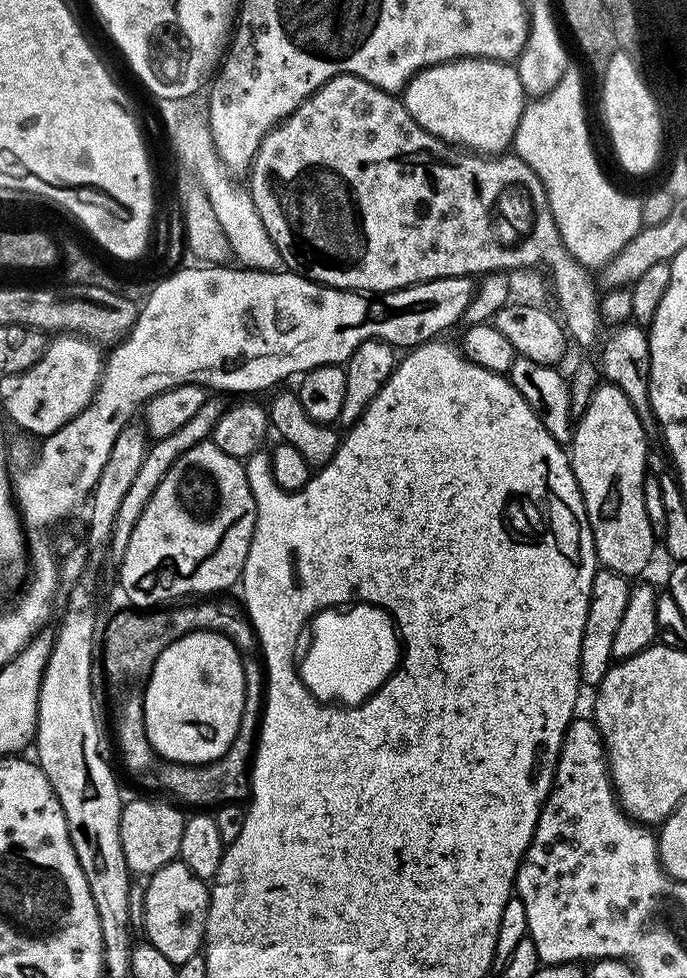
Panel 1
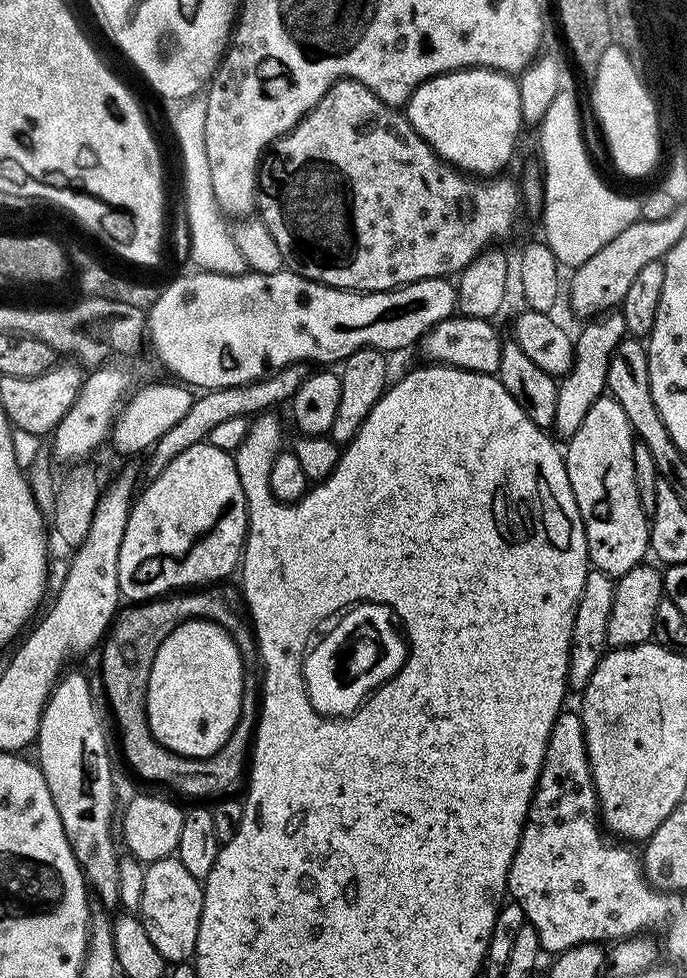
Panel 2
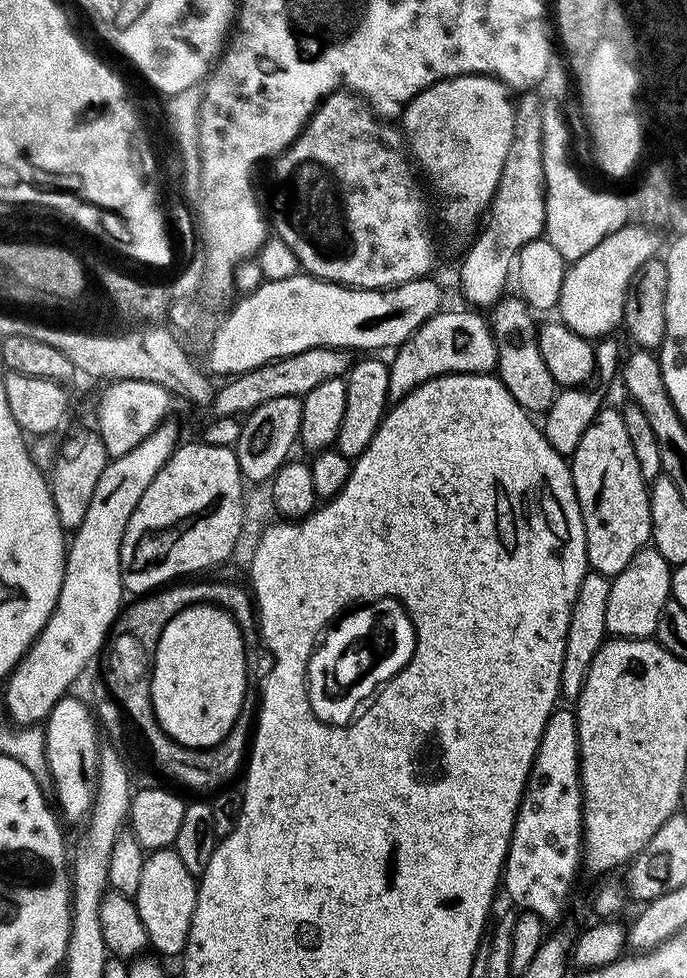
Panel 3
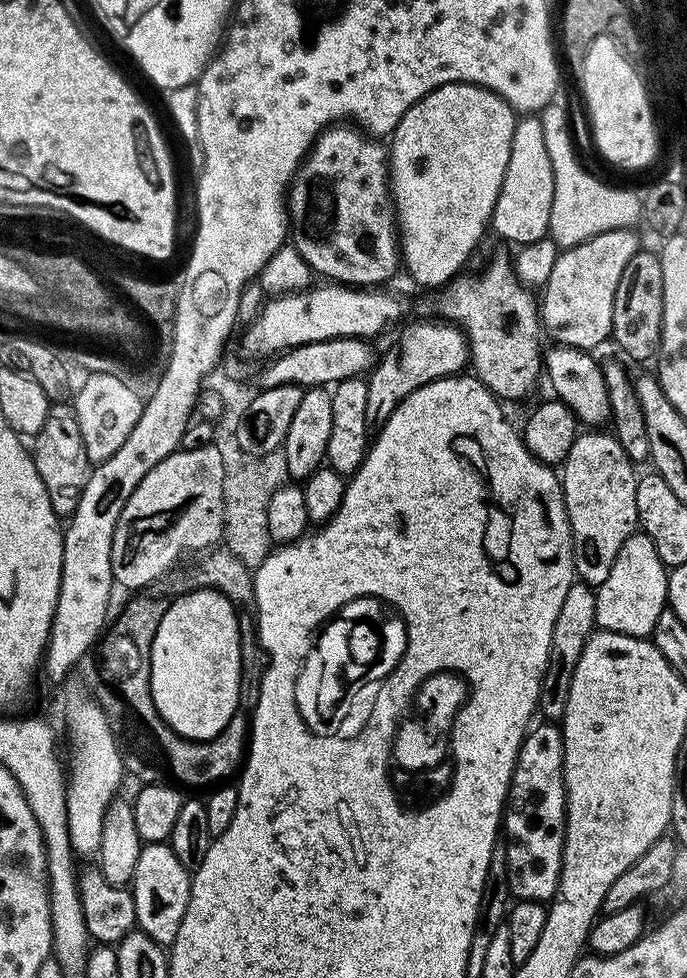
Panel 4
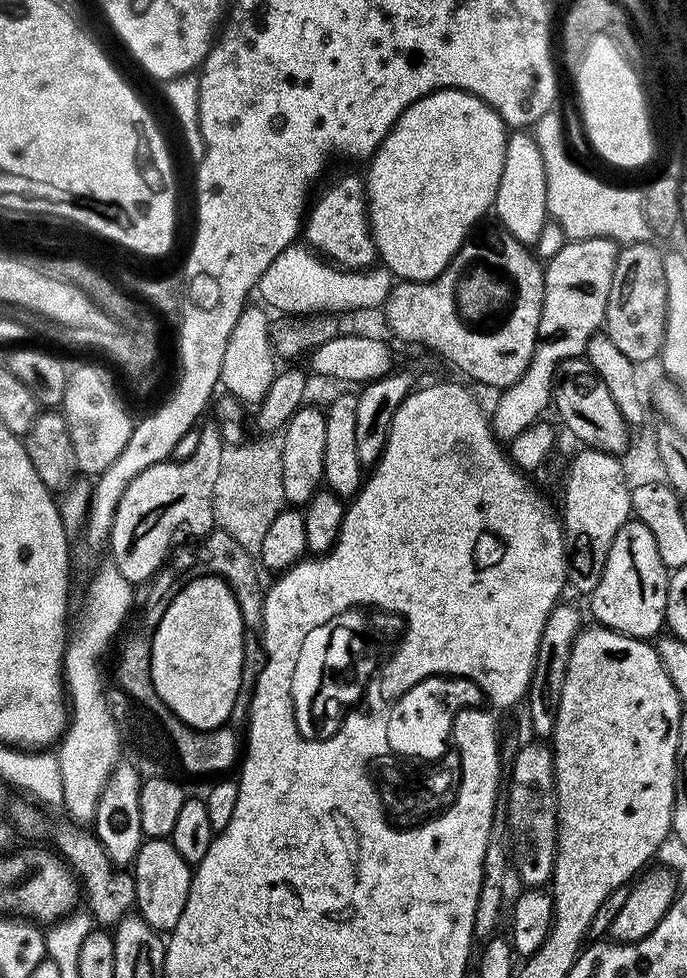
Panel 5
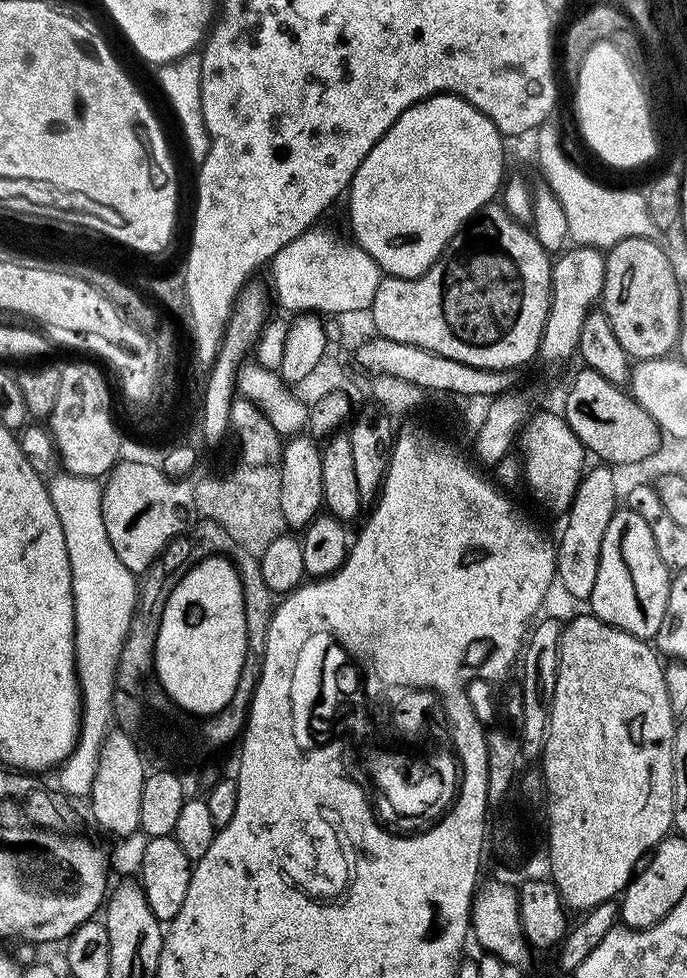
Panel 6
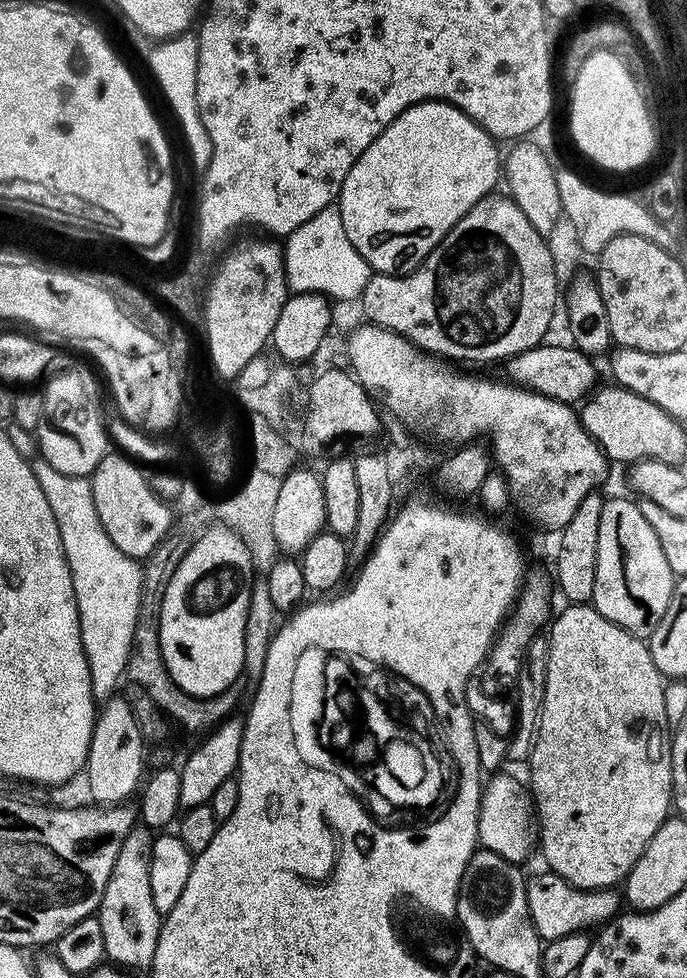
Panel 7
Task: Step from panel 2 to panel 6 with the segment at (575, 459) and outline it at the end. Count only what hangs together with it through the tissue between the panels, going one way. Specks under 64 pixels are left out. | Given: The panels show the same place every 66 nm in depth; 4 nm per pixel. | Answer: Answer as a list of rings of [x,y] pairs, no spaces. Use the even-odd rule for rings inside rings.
[[[589,467],[580,479],[578,490],[574,494],[572,505],[566,511],[568,521],[560,532],[556,544],[556,580],[576,600],[591,601],[594,590],[594,578],[598,578],[598,562],[602,554],[602,538],[606,535],[606,526],[616,513],[618,499],[614,494],[611,467]]]

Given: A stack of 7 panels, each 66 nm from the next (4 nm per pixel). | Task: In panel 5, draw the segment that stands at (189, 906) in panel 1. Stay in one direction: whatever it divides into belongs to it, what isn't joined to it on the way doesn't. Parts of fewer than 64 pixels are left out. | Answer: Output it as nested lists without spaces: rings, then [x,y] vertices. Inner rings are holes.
[[[145,839],[137,850],[136,859],[130,871],[136,878],[135,911],[150,925],[155,932],[170,934],[186,910],[186,898],[190,894],[193,869],[174,850],[171,839]]]

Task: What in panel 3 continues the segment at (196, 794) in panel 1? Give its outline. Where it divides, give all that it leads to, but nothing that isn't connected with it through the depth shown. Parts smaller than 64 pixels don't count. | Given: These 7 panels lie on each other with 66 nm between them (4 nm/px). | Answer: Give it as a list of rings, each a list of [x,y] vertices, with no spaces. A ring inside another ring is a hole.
[[[119,704],[121,713],[134,727],[140,731],[140,736],[144,739],[144,744],[148,747],[148,752],[152,755],[152,760],[169,776],[172,780],[177,780],[184,788],[201,788],[202,791],[211,793],[213,790],[220,790],[225,787],[227,780],[232,780],[236,776],[236,771],[241,771],[246,760],[246,753],[250,748],[250,729],[254,720],[236,720],[234,726],[218,742],[209,748],[187,748],[172,740],[164,733],[162,726],[156,721],[156,715],[152,709],[152,704],[132,704],[130,710],[126,704]]]

